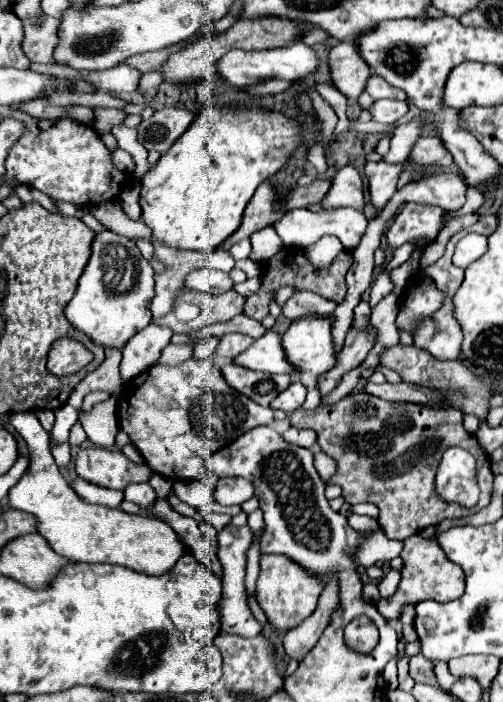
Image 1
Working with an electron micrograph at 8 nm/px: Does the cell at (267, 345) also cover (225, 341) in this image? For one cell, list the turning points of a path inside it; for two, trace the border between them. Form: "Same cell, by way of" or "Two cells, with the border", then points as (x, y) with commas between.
Two cells, with the border (234, 360), (237, 357), (239, 357), (240, 354), (243, 354), (244, 350), (247, 350), (254, 343), (255, 339)

